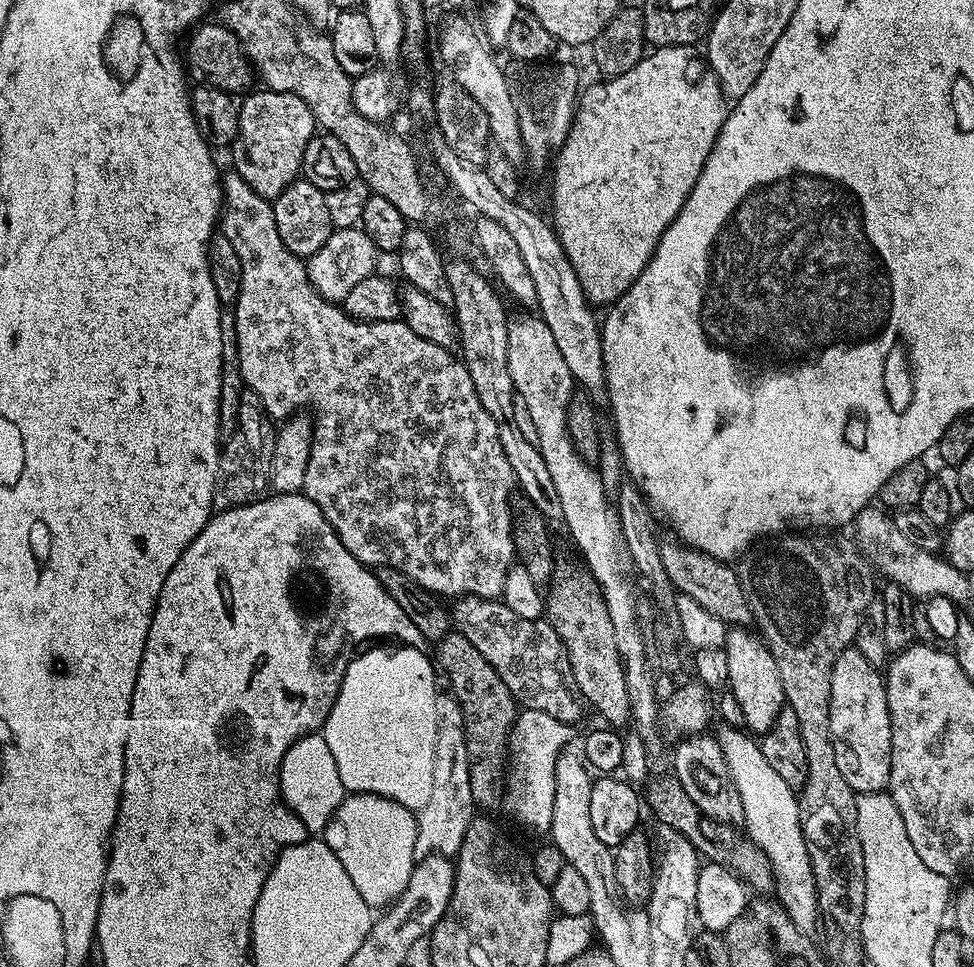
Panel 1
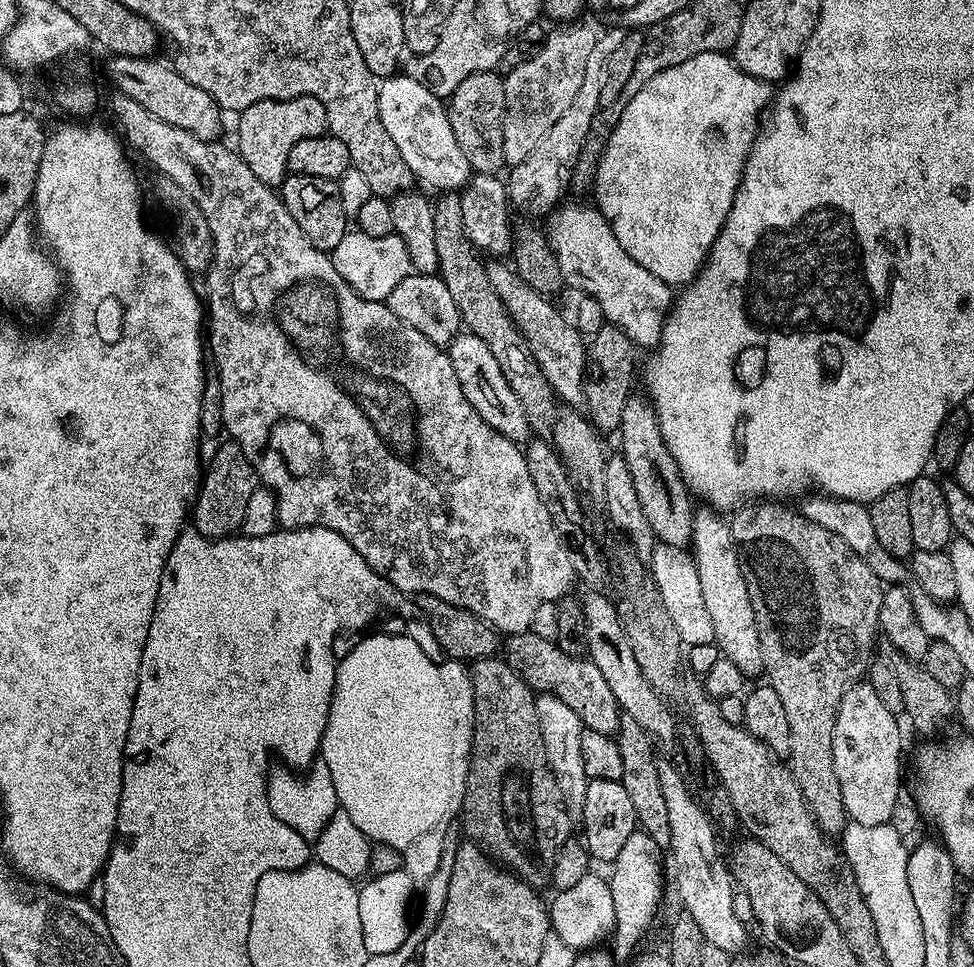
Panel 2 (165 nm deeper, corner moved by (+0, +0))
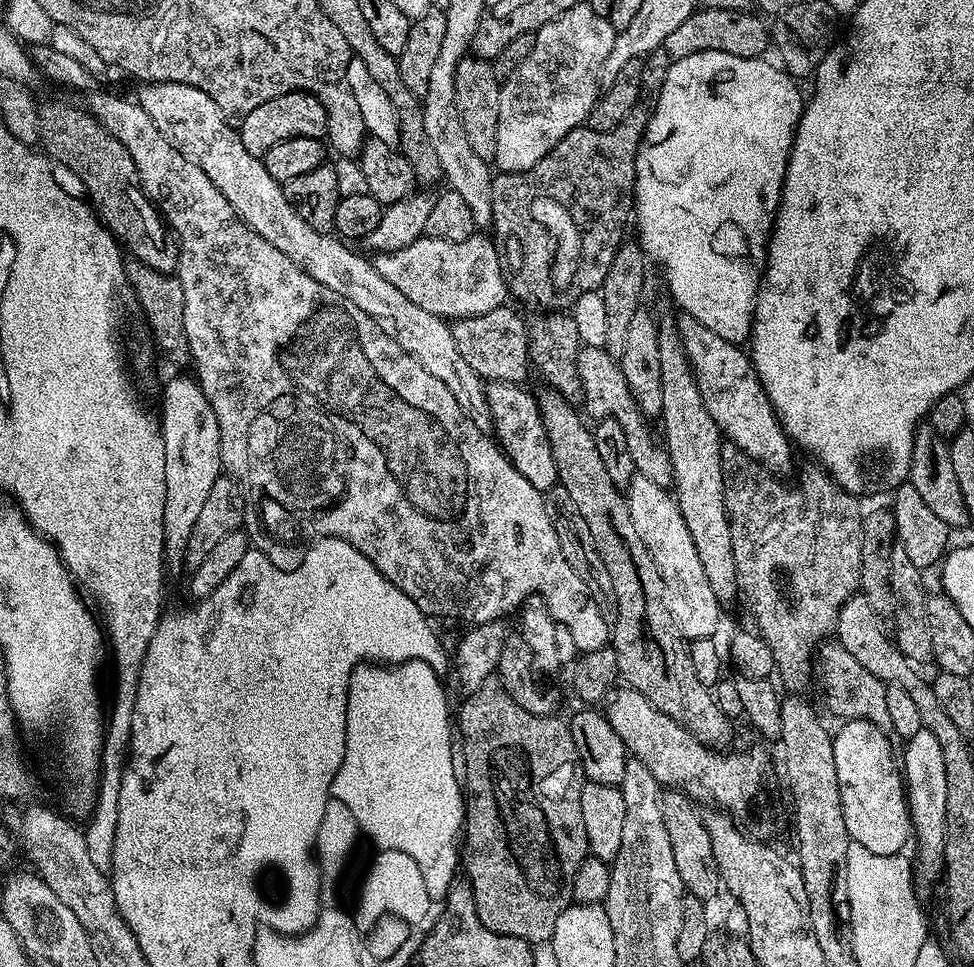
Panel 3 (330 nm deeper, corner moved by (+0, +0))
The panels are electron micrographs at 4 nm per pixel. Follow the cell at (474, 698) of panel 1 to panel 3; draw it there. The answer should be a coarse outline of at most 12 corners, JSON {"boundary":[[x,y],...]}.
{"boundary":[[458,708],[482,926],[549,943],[590,855],[559,715]]}

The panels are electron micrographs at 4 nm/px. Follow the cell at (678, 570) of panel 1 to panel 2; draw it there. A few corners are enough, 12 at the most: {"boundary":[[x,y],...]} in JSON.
{"boundary":[[647,395],[622,410],[618,452],[659,543],[692,543],[694,497]]}

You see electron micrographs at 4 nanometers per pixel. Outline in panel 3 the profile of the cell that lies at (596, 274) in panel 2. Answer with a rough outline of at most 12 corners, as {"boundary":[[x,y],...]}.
{"boundary":[[684,314],[677,332],[721,435],[767,473],[794,448],[751,357]]}

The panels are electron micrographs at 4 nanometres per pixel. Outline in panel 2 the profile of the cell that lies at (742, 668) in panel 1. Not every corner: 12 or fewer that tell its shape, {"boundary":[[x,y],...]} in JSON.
{"boundary":[[704,506],[690,555],[714,642],[745,677],[762,642],[732,525]]}

